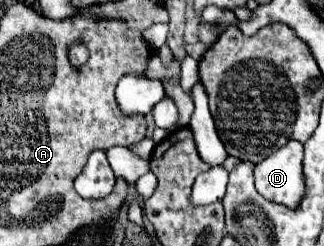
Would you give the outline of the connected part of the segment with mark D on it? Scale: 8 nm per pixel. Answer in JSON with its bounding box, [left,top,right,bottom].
[254,141,304,207]

